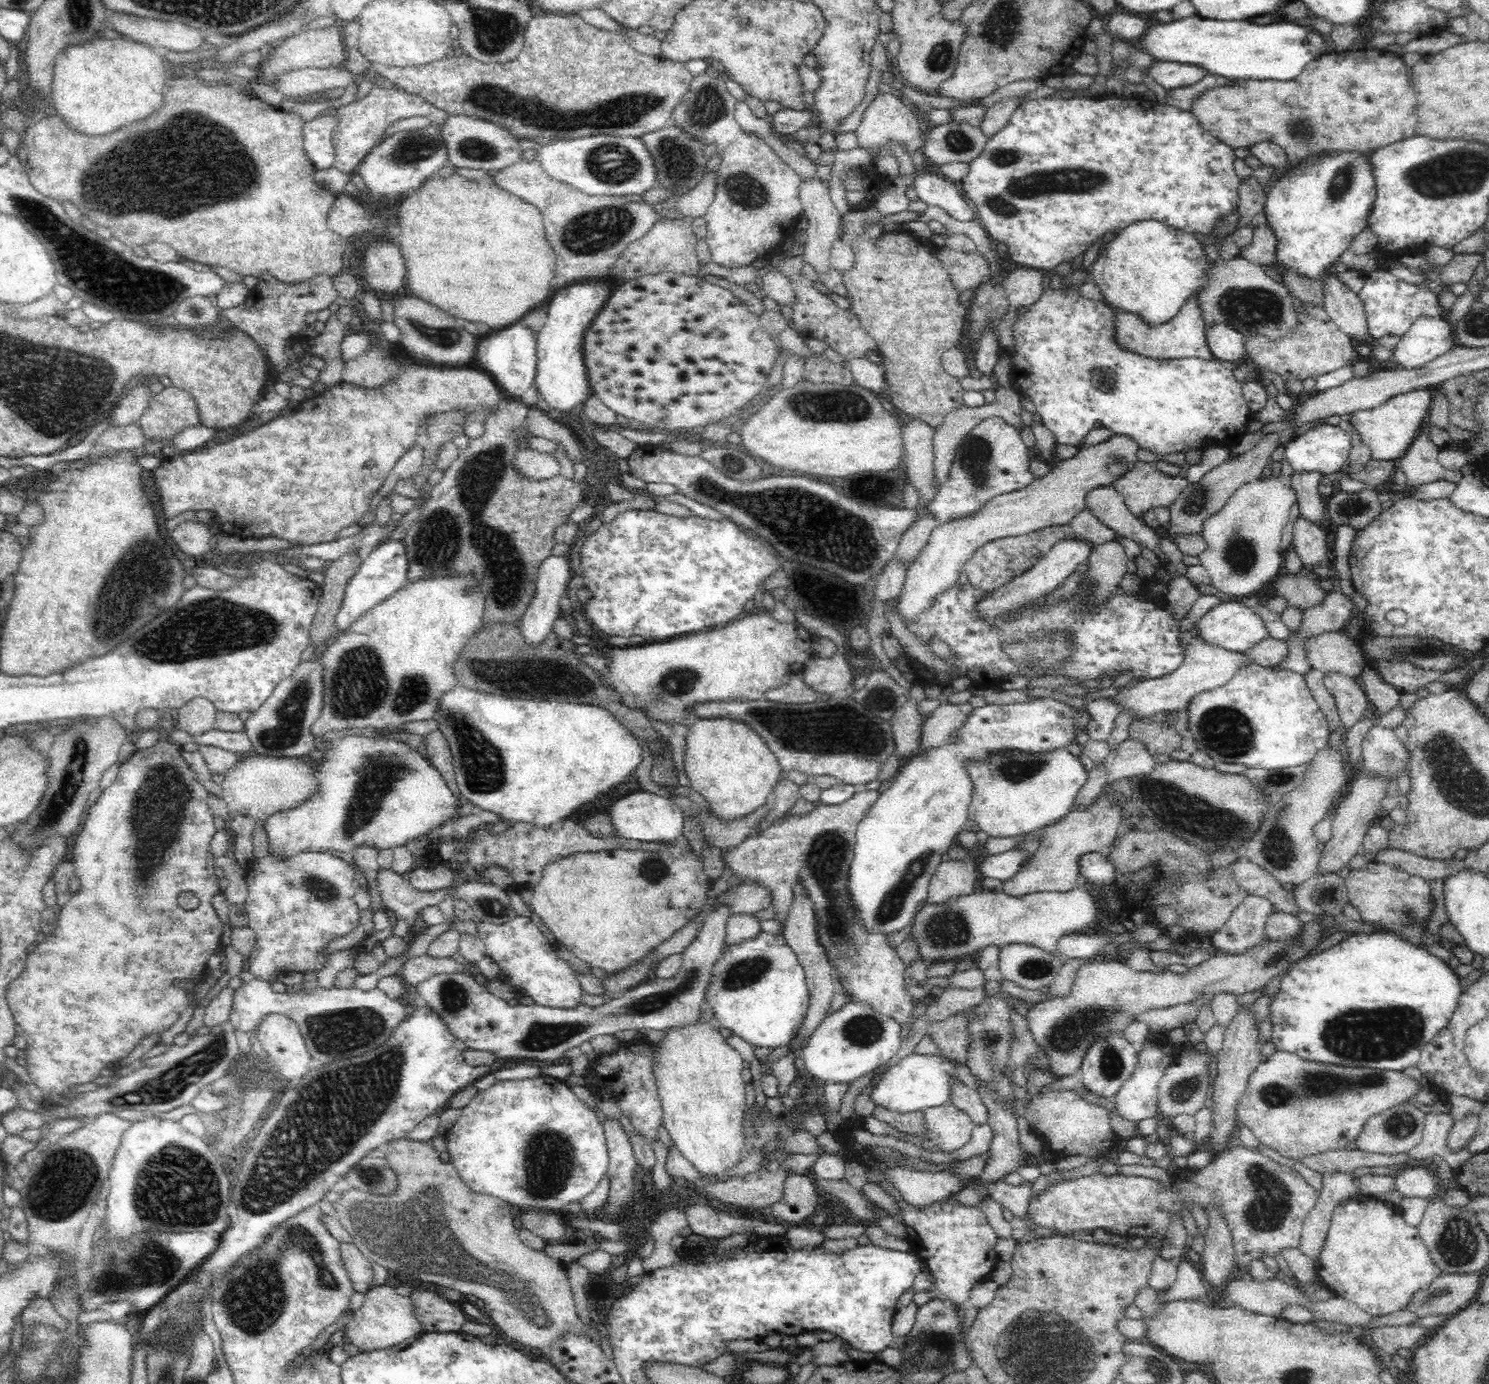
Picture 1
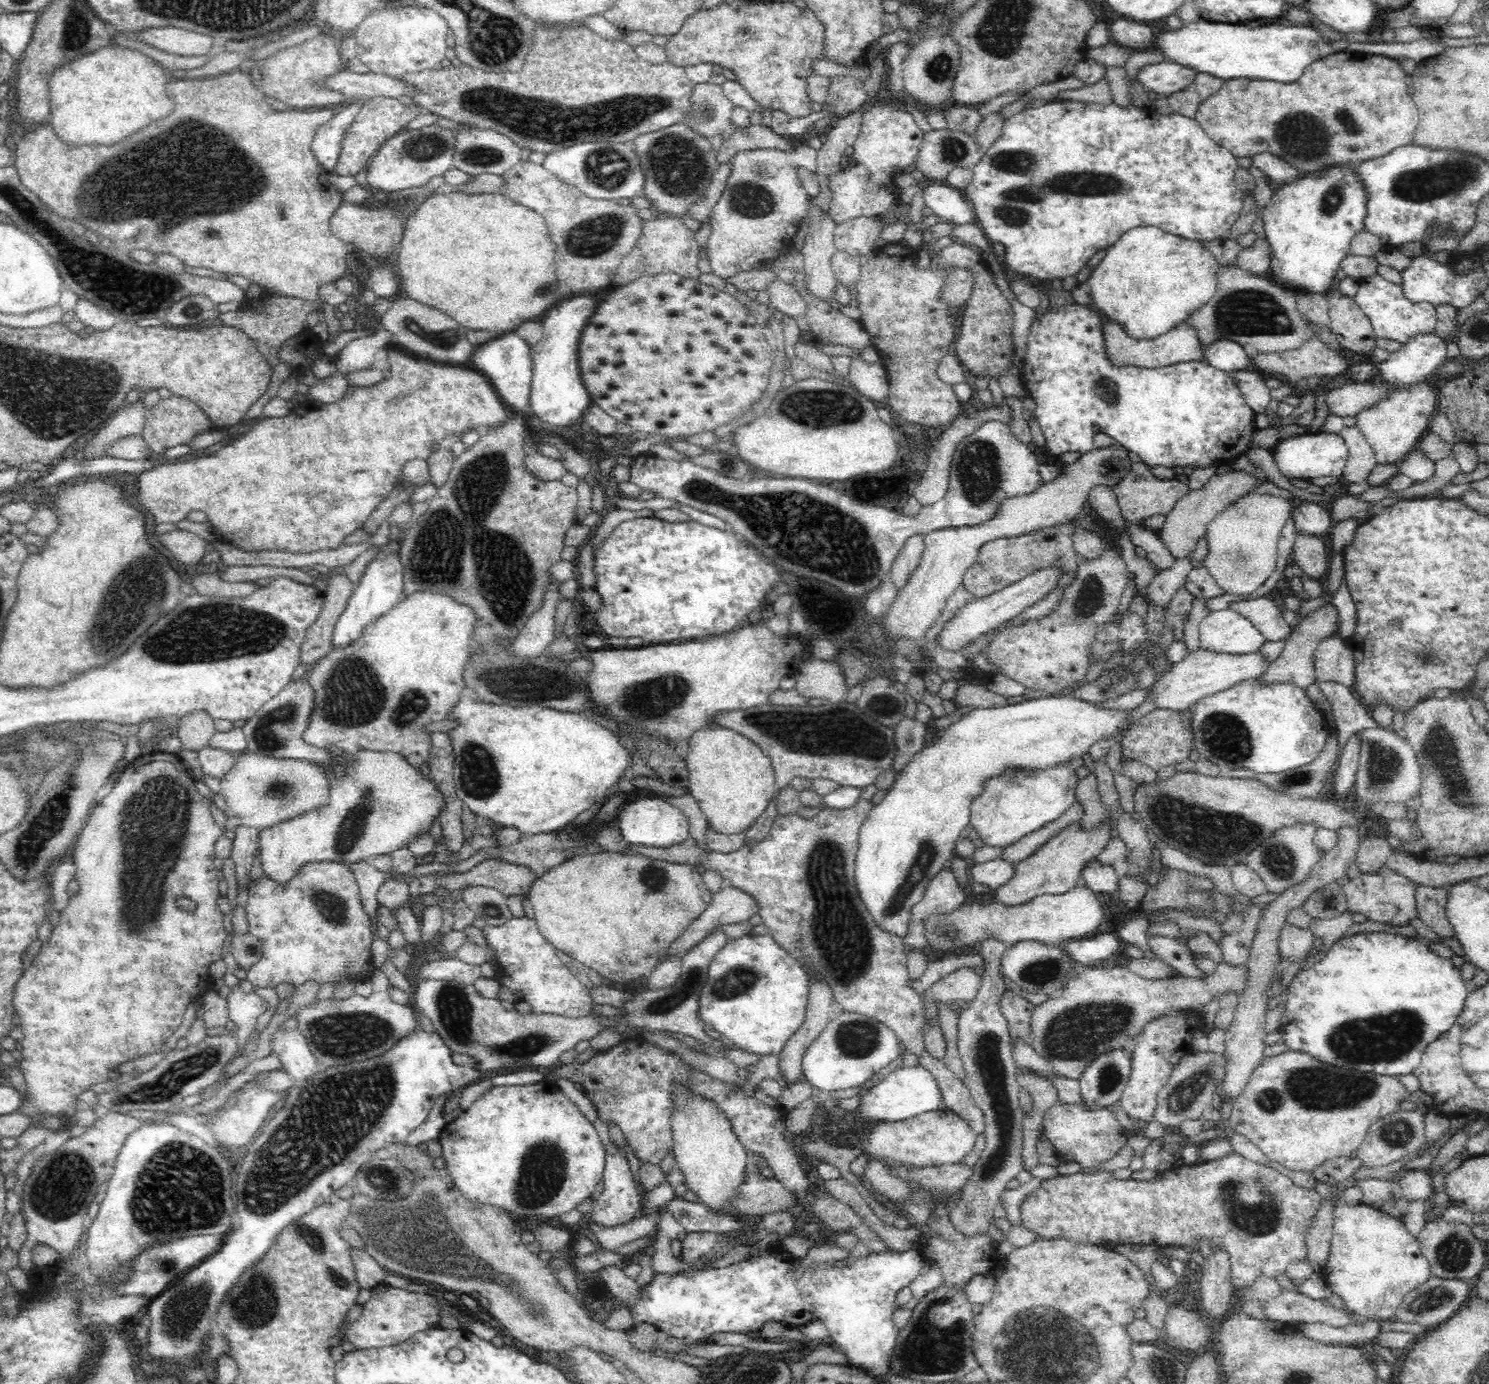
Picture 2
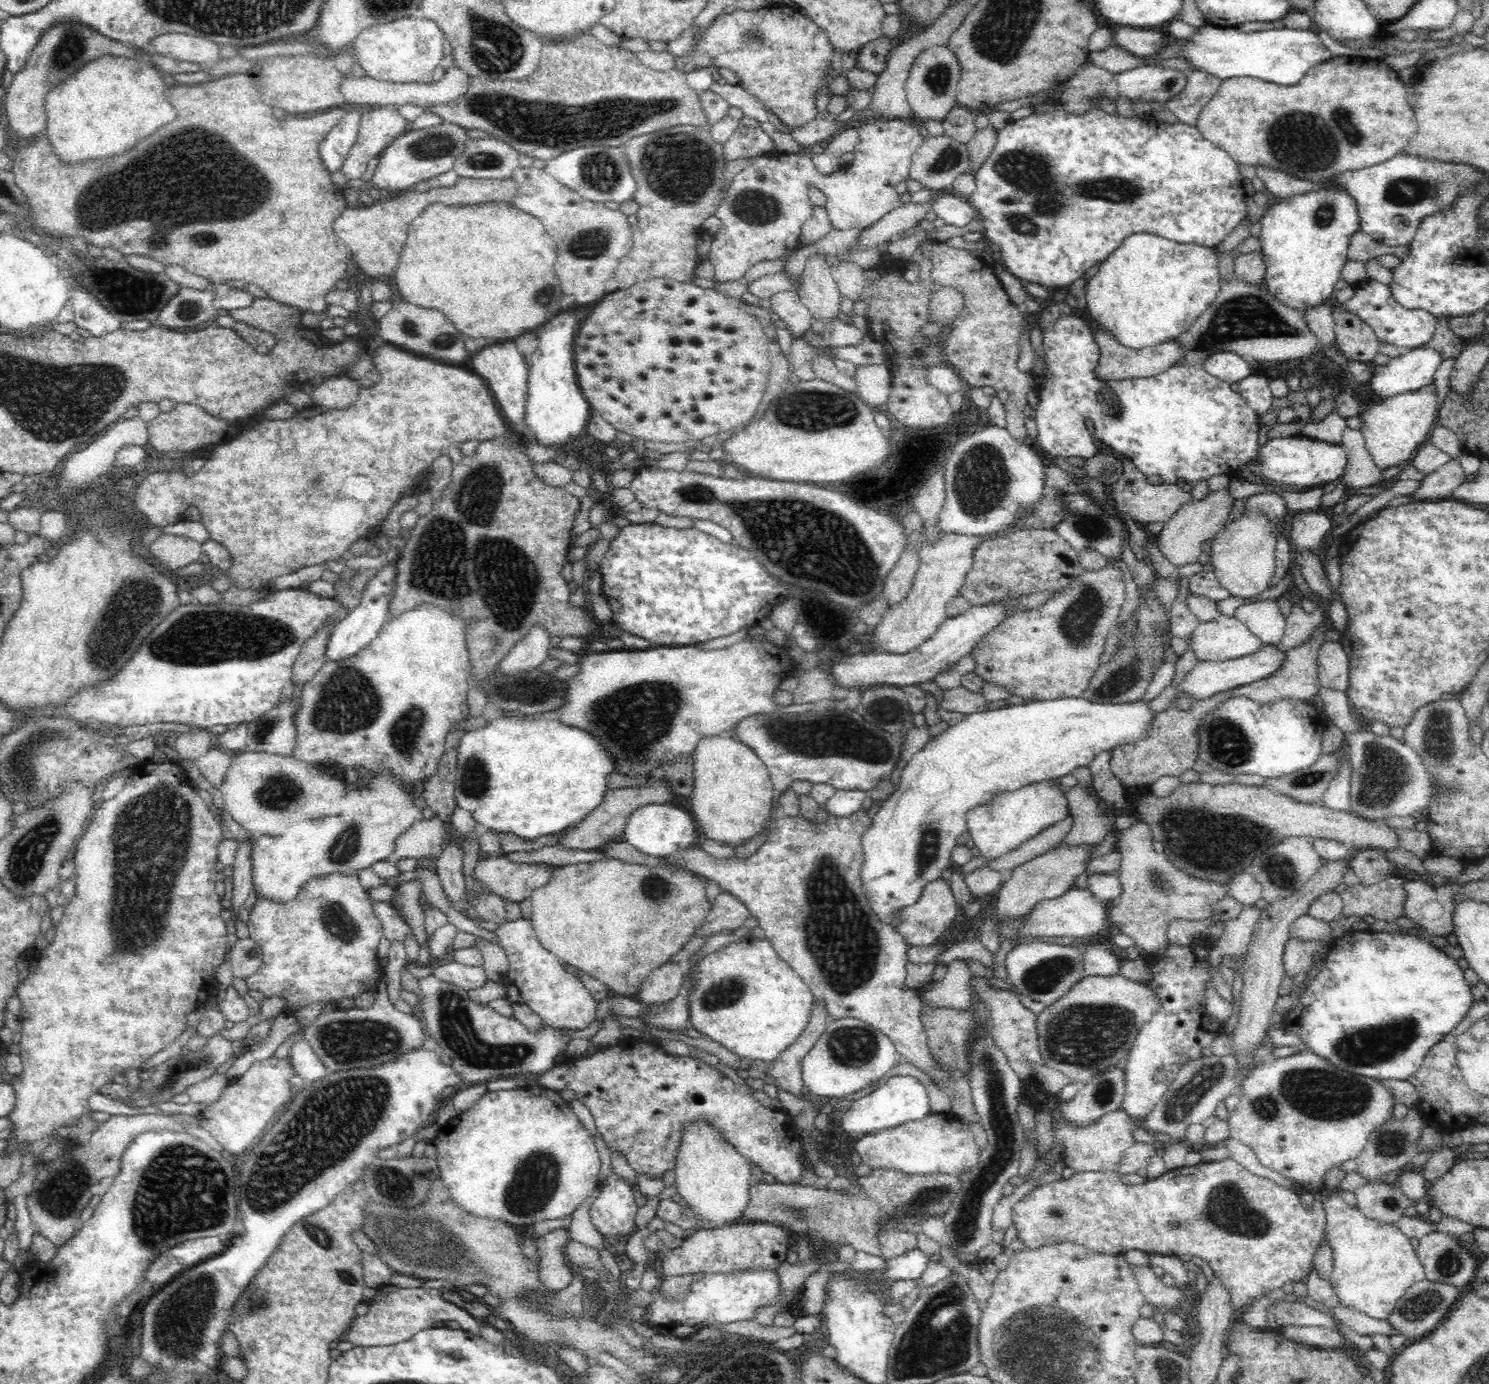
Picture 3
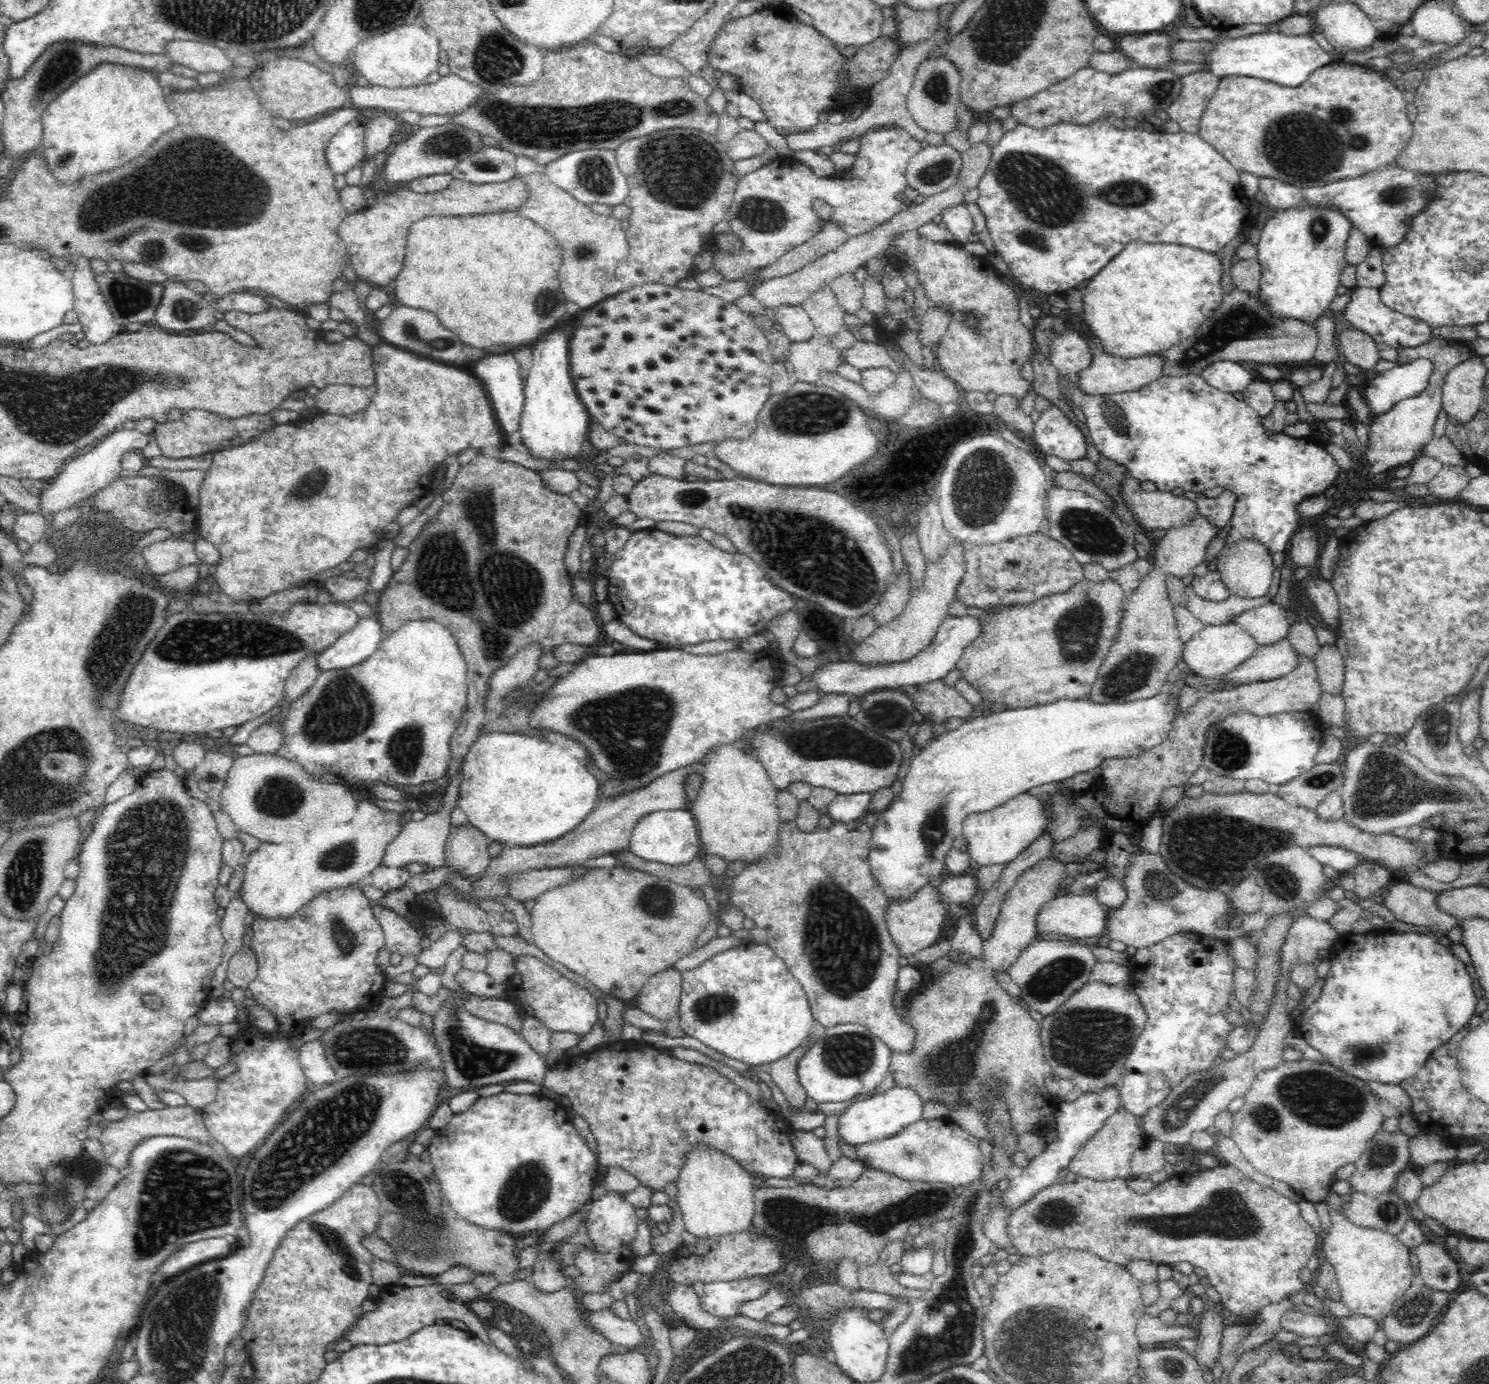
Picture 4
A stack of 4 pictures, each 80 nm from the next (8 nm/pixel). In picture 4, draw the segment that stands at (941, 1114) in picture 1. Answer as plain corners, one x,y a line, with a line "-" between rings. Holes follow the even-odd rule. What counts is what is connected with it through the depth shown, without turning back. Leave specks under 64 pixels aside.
947,1116
935,1120
922,1120
908,1124
890,1138
870,1140
854,1146
858,1160
868,1169
882,1170
906,1180
948,1181
954,1188
968,1184
979,1177
984,1162
974,1134
962,1130

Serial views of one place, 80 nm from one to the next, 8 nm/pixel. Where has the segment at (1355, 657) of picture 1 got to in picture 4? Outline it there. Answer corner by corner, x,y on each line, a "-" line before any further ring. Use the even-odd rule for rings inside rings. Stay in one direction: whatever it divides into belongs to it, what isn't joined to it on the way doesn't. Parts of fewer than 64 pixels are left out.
1336,644
1322,646
1316,654
1315,665
1321,690
1332,695
1340,694
1344,684
1345,661

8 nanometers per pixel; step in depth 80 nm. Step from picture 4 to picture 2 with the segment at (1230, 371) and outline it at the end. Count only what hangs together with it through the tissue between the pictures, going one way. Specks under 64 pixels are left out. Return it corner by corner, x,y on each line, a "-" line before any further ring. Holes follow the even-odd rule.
1216,337
1204,348
1204,360
1229,374
1234,369
1245,370
1249,363
1249,351
1236,339

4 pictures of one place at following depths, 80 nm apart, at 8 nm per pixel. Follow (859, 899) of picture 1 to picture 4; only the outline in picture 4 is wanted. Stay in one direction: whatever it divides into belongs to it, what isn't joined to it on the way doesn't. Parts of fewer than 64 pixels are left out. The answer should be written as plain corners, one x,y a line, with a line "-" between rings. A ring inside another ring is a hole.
1163,691
1144,700
1134,700
1125,703
1096,704
1089,698
1084,700
1062,699
1052,701
1051,703
1032,705
1030,707
1004,709
1002,712
986,712
981,716
968,718
968,720
964,721
956,730
946,730
944,734
936,736
928,743
928,746
925,746
921,750
918,756
913,756
910,761
909,770
906,772
904,781
901,784
901,791
896,794
892,803
879,812
878,820
868,841
869,874
871,874
871,877
875,880
875,886
881,890
881,894
884,895
888,904
912,900
912,898
918,894
920,888
945,873
944,860
946,860
948,852
952,850
952,840
962,835
963,822
969,814
994,808
996,805
1004,803
1014,798
1014,796
1019,796
1022,792
1026,792
1035,786
1050,782
1062,782
1077,773
1092,771
1096,767
1098,768
1099,764
1105,758
1135,755
1142,749
1149,749
1165,737
1169,729
1171,716
1176,713
1178,697
1178,695
1167,695
1165,691

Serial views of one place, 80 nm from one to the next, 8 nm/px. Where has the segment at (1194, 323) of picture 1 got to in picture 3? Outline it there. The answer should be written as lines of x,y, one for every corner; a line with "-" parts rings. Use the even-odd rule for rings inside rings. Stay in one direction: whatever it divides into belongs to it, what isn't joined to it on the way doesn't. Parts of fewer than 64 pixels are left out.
1098,326
1095,329
1095,337
1100,345
1100,366
1096,370
1096,375
1104,377
1114,377
1114,379
1123,379
1124,377
1152,377
1156,373
1168,370
1176,362
1184,360
1187,355
1187,349
1184,348
1184,339
1180,341
1178,337
1167,338
1158,344
1147,347
1128,347
1118,340
1118,337
1108,331
1108,329

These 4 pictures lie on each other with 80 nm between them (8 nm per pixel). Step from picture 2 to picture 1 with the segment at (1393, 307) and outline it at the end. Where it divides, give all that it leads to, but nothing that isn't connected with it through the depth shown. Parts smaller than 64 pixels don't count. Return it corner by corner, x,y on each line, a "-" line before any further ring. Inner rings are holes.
1382,267
1368,271
1363,275
1363,286
1357,294
1368,324
1369,338
1376,343
1382,336
1396,334
1400,336
1408,332
1417,316
1440,312
1439,296
1426,283
1408,284
1399,276
1383,270

